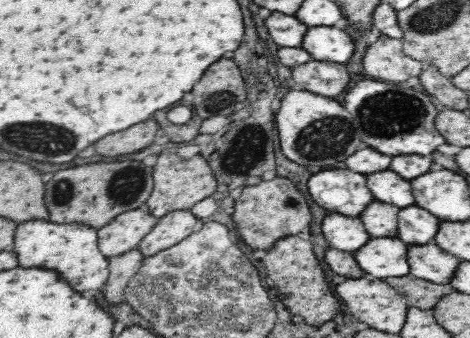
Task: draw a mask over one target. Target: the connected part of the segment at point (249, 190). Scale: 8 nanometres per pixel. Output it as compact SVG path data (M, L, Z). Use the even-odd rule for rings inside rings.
M275 175L253 187L242 188L241 195L234 202L232 220L241 239L251 249L271 249L277 239L303 231L303 227L311 223L311 211L299 189L289 179Z

